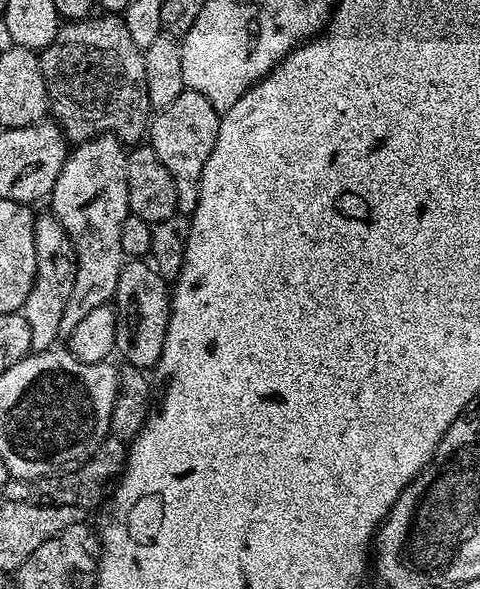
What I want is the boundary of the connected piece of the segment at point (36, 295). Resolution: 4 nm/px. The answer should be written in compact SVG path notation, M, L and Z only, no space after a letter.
M52 214L35 215L34 237L36 238L36 274L32 290L28 290L28 298L22 303L21 314L28 322L28 330L32 333L31 349L46 352L59 343L60 318L64 318L64 306L68 306L68 297L72 294L72 286L76 282L76 254L64 226Z

